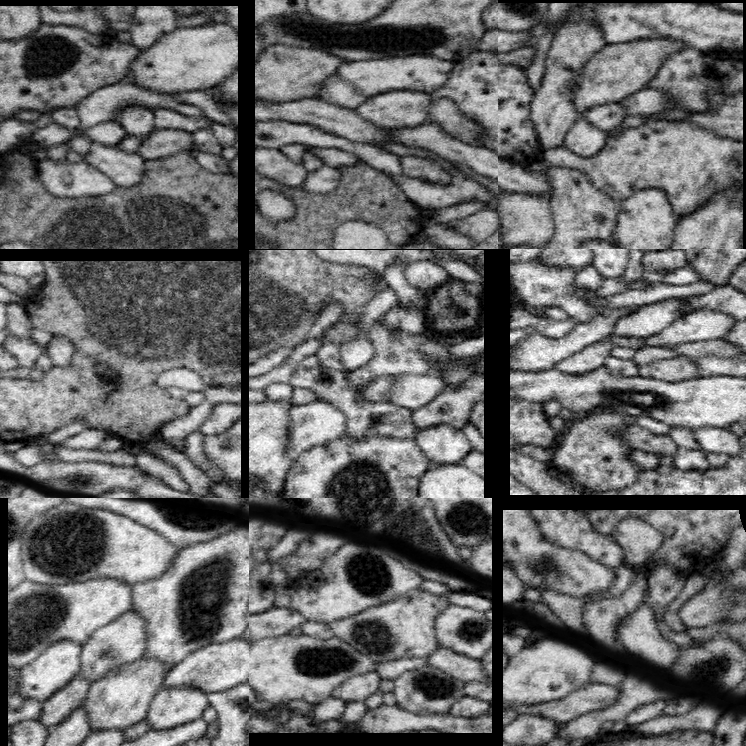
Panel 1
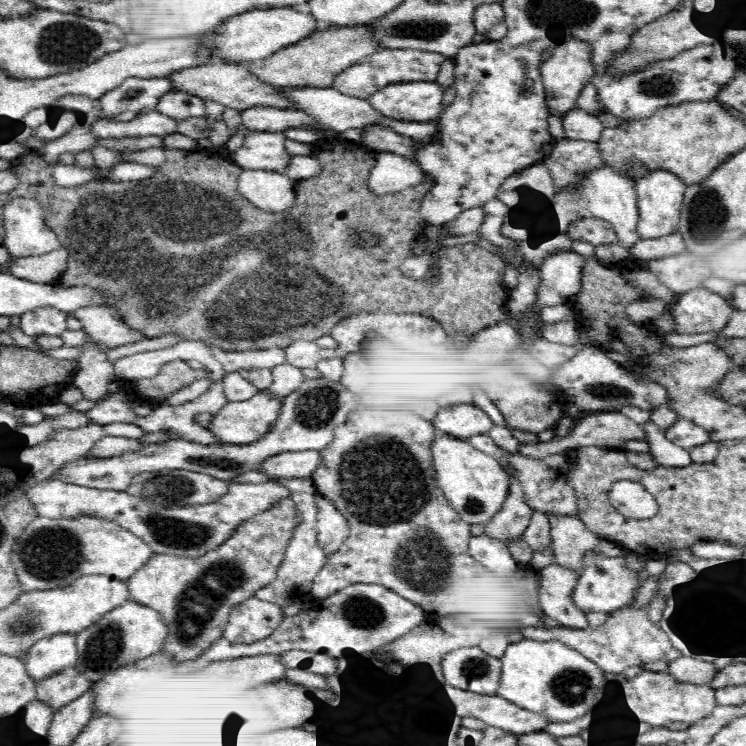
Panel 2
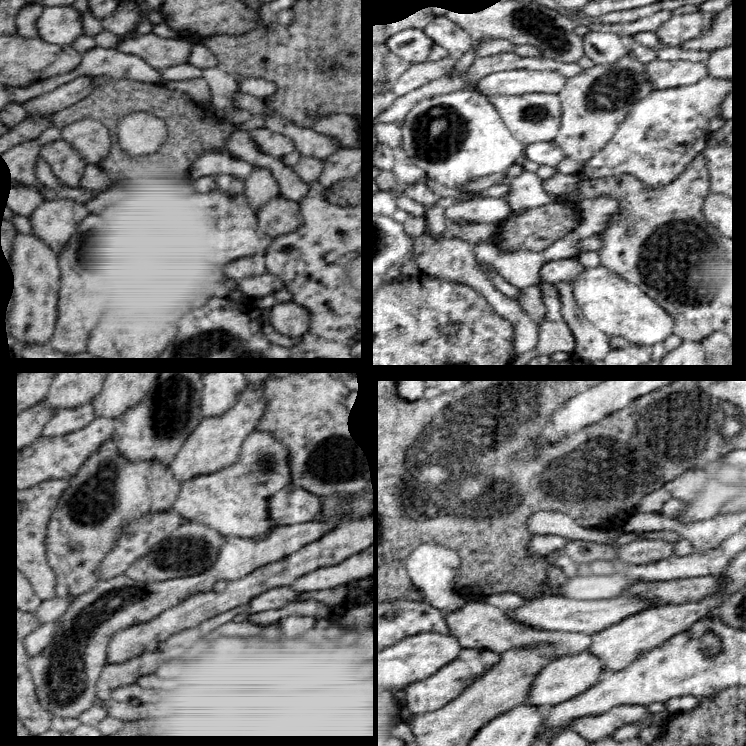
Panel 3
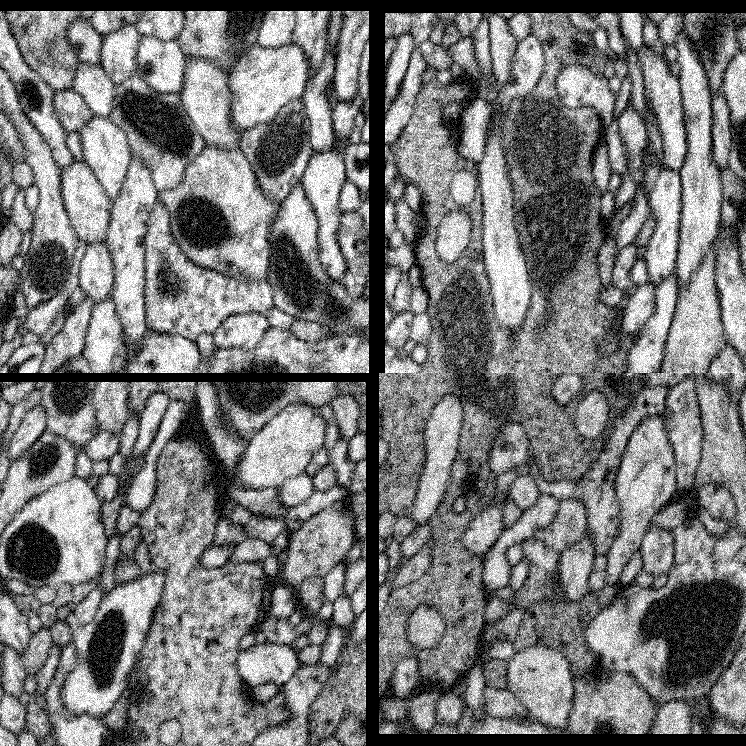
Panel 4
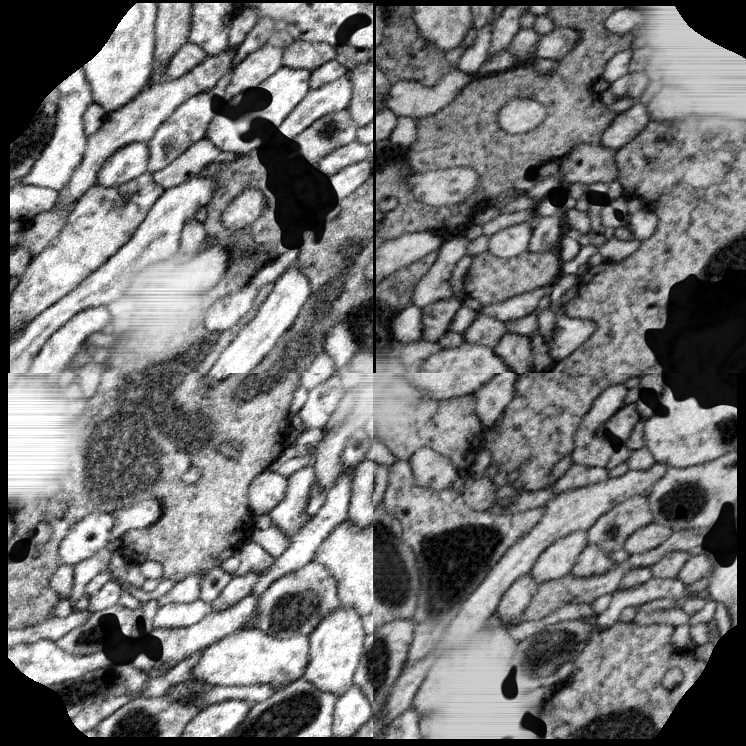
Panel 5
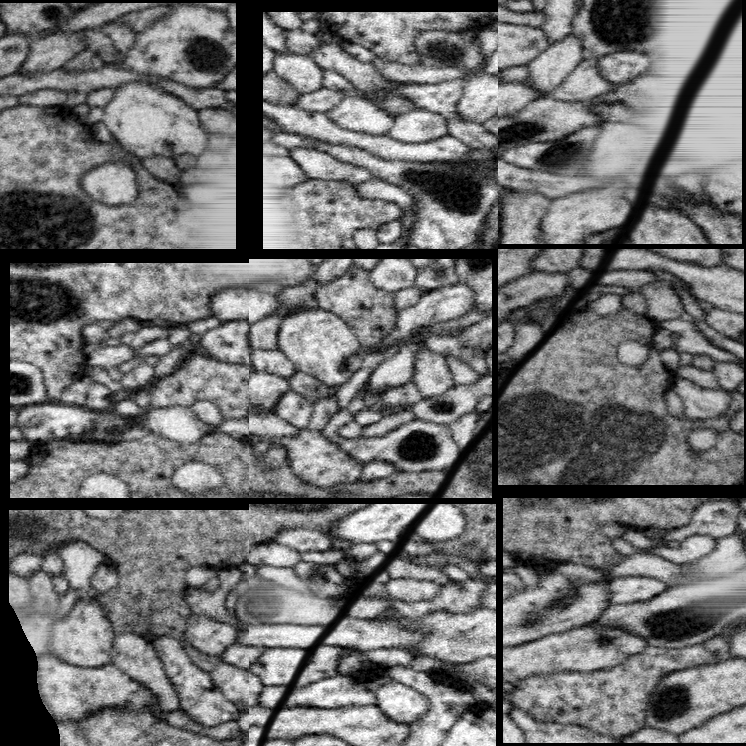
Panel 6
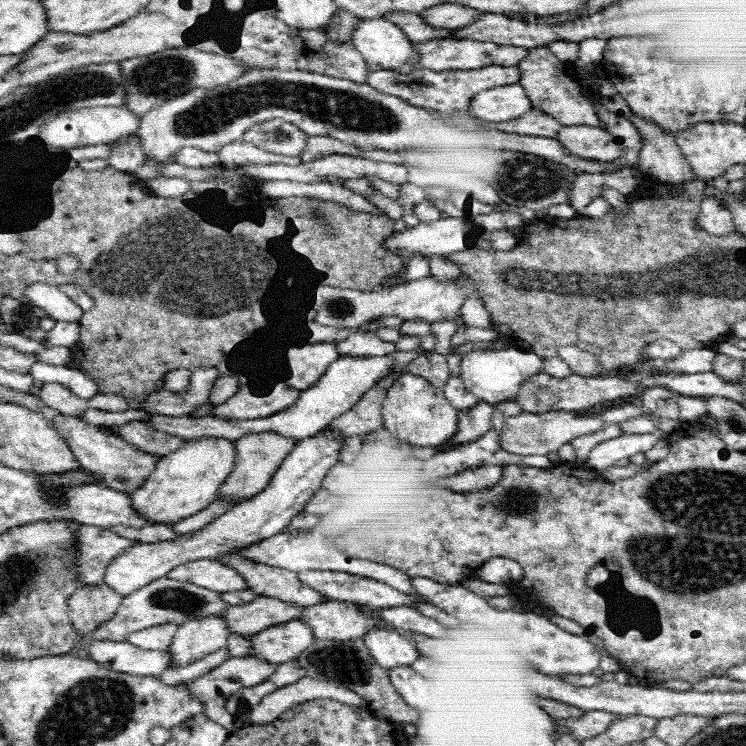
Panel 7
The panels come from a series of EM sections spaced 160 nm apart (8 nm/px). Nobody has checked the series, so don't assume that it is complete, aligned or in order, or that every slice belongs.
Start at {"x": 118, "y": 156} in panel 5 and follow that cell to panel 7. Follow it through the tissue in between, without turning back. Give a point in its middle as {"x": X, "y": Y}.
{"x": 382, "y": 42}

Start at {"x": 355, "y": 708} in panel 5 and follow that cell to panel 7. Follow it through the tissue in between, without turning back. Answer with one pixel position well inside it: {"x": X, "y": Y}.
{"x": 302, "y": 475}

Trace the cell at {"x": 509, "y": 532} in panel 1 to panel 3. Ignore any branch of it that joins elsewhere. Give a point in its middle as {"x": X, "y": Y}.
{"x": 618, "y": 307}

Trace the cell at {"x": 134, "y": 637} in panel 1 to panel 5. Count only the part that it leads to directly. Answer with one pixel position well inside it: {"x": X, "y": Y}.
{"x": 375, "y": 661}

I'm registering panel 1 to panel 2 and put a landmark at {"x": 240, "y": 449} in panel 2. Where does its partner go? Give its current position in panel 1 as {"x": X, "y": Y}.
{"x": 224, "y": 484}

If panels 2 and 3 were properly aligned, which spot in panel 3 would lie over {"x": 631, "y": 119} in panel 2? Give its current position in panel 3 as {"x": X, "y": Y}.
{"x": 200, "y": 309}

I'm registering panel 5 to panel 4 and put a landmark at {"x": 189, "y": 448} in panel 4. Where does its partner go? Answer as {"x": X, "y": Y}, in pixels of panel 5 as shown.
{"x": 544, "y": 419}

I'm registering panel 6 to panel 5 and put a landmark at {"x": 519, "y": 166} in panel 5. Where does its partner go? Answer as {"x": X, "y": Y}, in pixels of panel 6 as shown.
{"x": 139, "y": 458}

